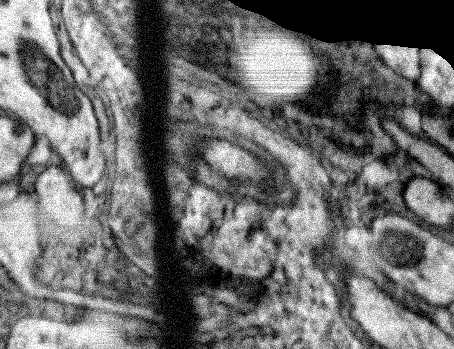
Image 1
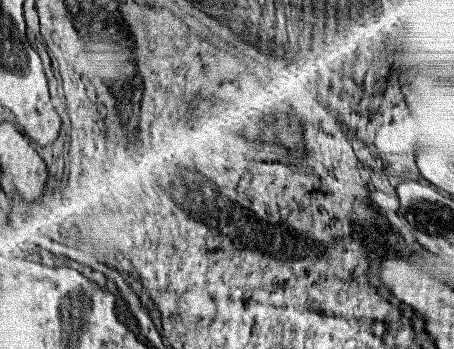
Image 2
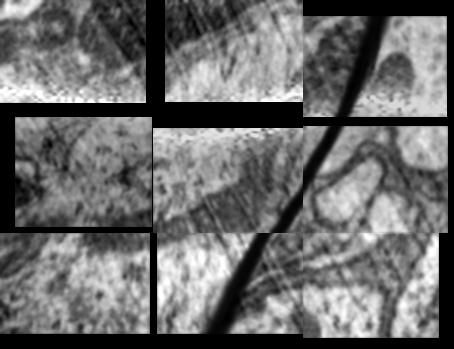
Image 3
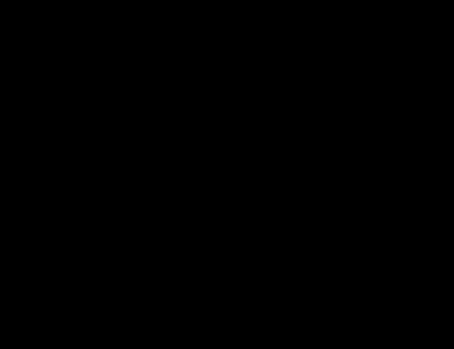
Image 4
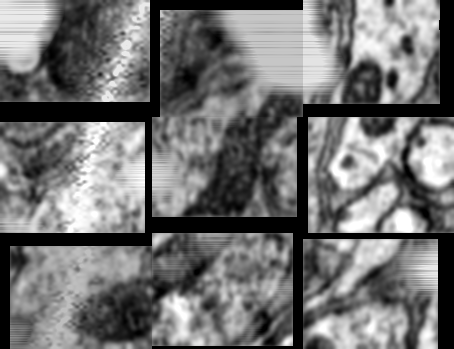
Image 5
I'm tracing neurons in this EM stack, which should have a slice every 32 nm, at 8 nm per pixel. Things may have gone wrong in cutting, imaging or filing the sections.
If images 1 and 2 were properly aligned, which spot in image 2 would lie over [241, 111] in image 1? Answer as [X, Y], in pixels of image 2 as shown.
[260, 79]

